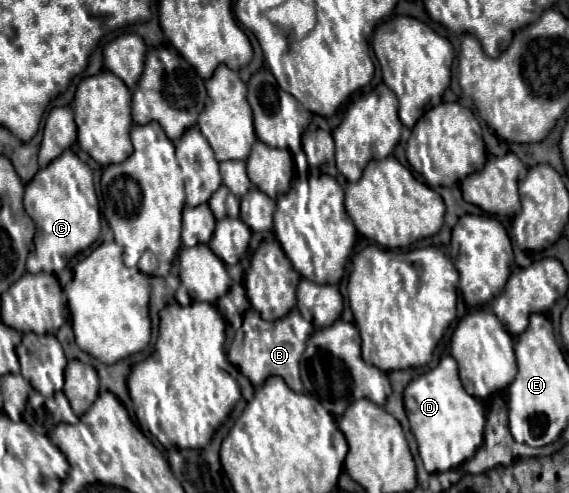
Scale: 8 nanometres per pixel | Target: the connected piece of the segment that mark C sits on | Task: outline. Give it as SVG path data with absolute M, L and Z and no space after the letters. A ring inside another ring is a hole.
M64 150L48 168L38 170L38 174L26 184L24 192L26 214L36 224L34 248L28 254L28 272L58 274L69 262L68 258L92 246L100 234L100 208L94 192L92 170L82 162L72 150Z

